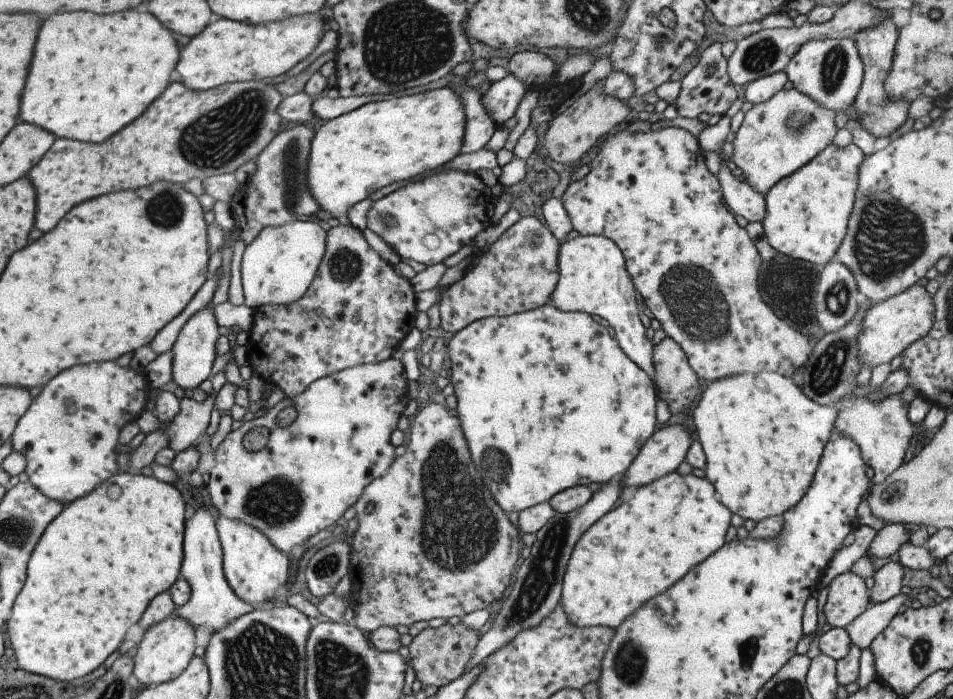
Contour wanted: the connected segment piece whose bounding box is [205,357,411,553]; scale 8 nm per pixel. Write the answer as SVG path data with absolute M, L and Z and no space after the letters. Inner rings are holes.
M391 357L383 362L360 364L314 380L295 398L284 396L265 413L229 431L217 444L215 464L208 472L209 480L205 485L209 502L219 516L239 520L259 530L275 550L290 552L293 546L304 544L319 530L335 526L343 512L355 504L366 484L387 472L396 457L389 438L397 428L397 420L409 400L403 366ZM286 406L292 406L297 415L291 424L281 428L275 424L275 418ZM251 428L268 430L265 446L256 452L248 452L241 442L243 435Z

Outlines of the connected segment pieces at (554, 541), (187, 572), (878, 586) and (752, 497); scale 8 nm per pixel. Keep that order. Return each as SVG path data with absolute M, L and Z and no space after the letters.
M612 479L610 482L601 484L595 492L591 492L591 498L581 508L577 507L567 513L554 513L547 520L547 524L543 524L535 532L535 543L530 547L529 556L521 562L507 598L501 602L501 608L491 622L489 630L479 638L463 674L469 672L473 666L477 666L491 652L509 644L517 632L521 632L523 628L537 626L547 614L551 614L560 602L563 573L574 544L587 528L613 508L613 504L616 505L623 498L627 498L627 494L629 492L623 484L618 479Z
M200 507L184 522L180 577L187 582L190 592L187 602L171 612L171 618L183 618L193 628L209 625L214 633L231 624L231 620L237 620L239 616L251 612L254 607L239 600L223 576L222 552L213 517L206 507Z
M899 562L883 564L872 576L873 586L869 589L869 602L879 604L894 597L901 590L903 567Z
M738 374L707 383L693 409L693 424L705 457L704 478L714 486L714 497L731 514L755 523L793 508L811 484L823 447L831 436L835 416L835 405L818 405L803 396L789 378L779 374Z

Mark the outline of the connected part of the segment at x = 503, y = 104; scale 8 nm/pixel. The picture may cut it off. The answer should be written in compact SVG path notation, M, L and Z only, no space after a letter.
M508 74L505 78L493 81L480 97L485 112L497 128L515 114L515 108L519 106L526 89L526 84L521 84L517 78Z

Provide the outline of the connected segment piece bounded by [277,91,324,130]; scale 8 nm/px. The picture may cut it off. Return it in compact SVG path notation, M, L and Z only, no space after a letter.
M303 91L285 97L277 106L277 114L283 122L305 125L312 130L319 128L324 121L311 112L312 98Z

